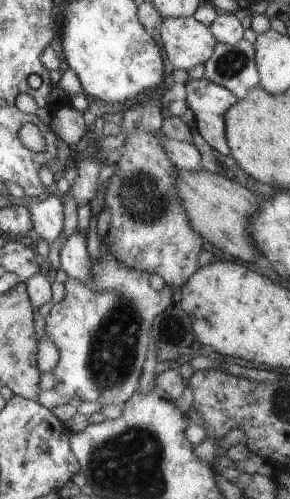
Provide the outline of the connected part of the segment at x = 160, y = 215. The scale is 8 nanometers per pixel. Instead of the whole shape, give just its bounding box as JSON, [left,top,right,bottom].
[104,99,205,296]

